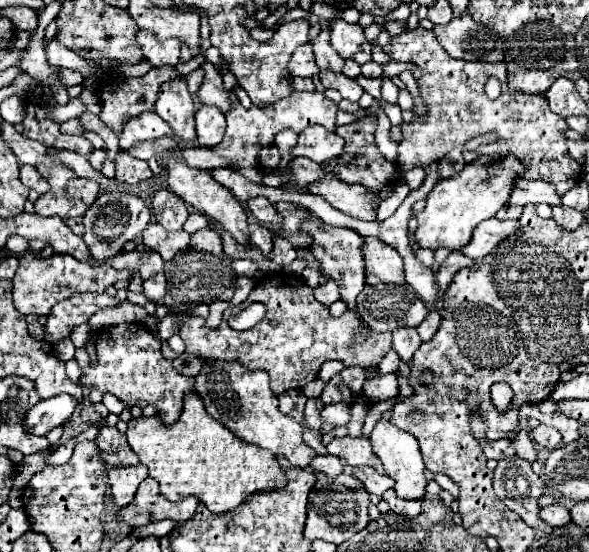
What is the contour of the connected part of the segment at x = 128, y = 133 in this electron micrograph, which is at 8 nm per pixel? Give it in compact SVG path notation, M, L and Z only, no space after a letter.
M152 111L142 113L124 125L120 135L120 147L128 149L136 141L150 141L164 135L170 135L170 125L166 125L164 119Z

